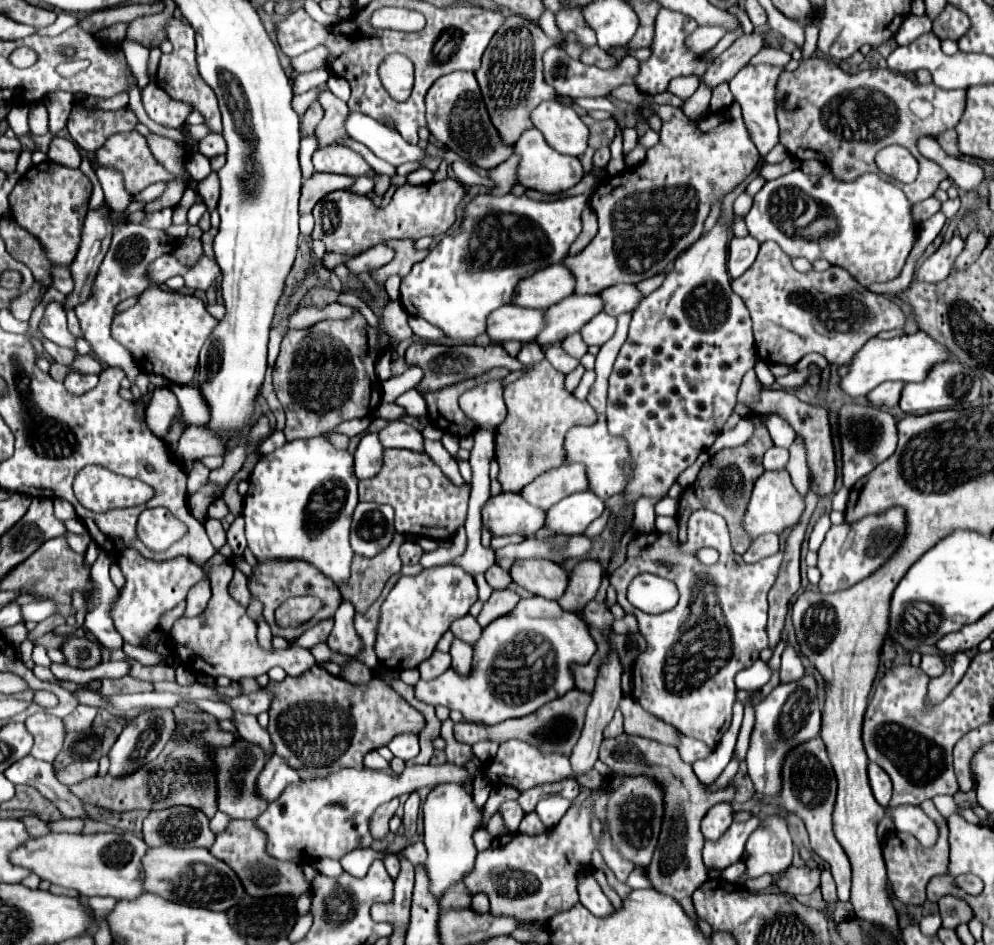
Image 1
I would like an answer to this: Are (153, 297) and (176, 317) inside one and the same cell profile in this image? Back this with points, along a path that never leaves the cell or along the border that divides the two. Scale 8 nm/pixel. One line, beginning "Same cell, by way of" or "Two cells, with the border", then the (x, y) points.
Same cell, by way of (157, 316)

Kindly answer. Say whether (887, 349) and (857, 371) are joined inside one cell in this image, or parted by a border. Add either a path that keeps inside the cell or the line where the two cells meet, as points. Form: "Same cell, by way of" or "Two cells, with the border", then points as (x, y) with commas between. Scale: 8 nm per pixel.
Same cell, by way of (870, 356)

